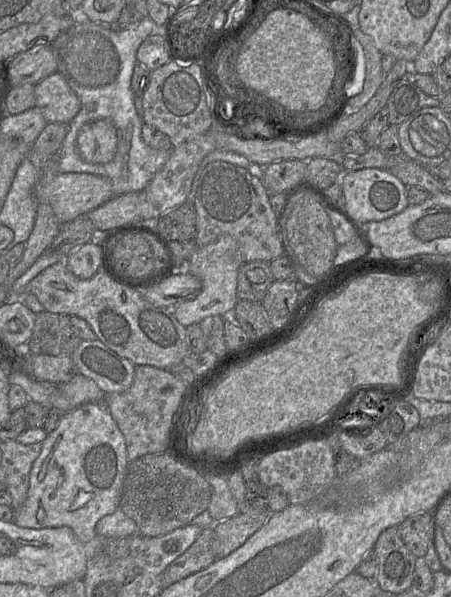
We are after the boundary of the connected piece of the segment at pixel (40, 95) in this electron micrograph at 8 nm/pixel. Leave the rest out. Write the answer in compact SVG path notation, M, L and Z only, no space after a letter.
M55 72L35 85L35 107L42 110L47 123L69 123L81 104L64 76Z

